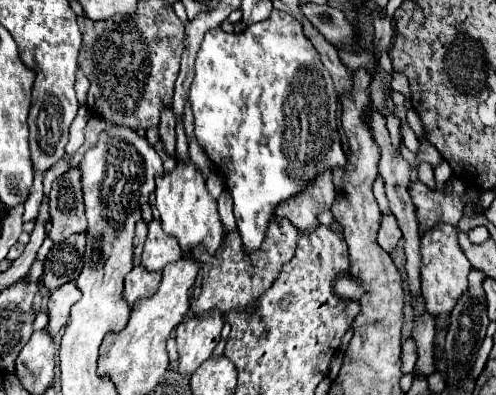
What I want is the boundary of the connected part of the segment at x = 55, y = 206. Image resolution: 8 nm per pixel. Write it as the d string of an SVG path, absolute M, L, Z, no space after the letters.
M70 167L52 183L50 193L50 217L52 227L48 237L54 243L60 243L72 233L86 231L84 215L84 193L82 193L82 171L80 167Z

